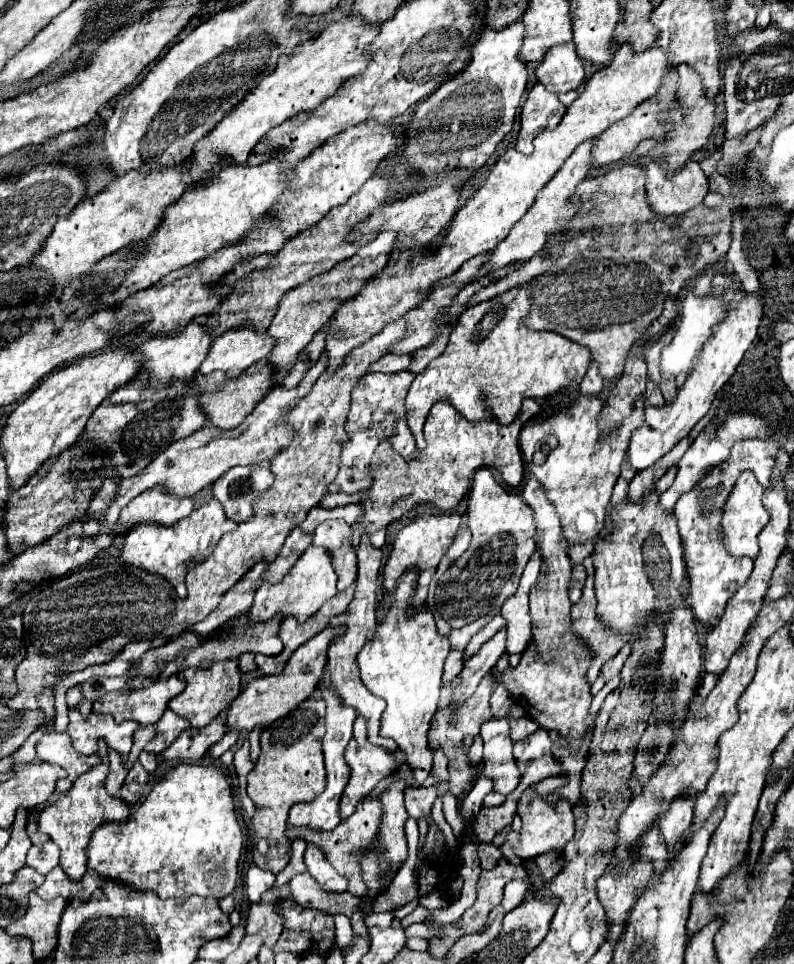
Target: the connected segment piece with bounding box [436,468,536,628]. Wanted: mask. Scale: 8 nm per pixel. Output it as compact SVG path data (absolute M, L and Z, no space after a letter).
M480 468L474 476L468 496L468 516L472 542L468 552L460 556L464 564L458 558L438 580L436 588L436 614L446 618L452 628L462 628L486 616L492 606L502 606L516 592L524 566L536 550L534 510L518 492L514 494L504 488L490 468Z

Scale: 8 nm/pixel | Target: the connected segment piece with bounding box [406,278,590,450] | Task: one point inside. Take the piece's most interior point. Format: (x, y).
(511, 363)

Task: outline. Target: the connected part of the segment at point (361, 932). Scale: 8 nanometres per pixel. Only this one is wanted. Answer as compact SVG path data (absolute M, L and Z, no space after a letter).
M356 910L354 916L352 916L352 930L354 930L354 934L358 934L358 936L362 936L362 938L368 940L368 930L364 926L364 916L362 916L360 910Z

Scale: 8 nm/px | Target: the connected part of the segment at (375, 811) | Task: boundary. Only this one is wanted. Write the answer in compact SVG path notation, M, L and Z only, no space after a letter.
M364 798L362 802L358 802L356 810L352 816L344 818L334 830L310 830L308 826L302 826L300 830L298 828L288 828L288 836L290 840L294 838L304 838L306 842L314 842L316 846L320 846L324 850L324 854L328 856L328 860L332 862L332 866L336 866L336 870L348 878L348 892L354 894L354 896L366 896L368 894L368 888L366 888L366 882L362 878L362 872L360 872L360 860L362 856L366 856L368 852L372 852L374 848L378 852L382 852L382 846L378 844L380 840L380 824L382 824L382 812L384 812L384 804L380 798Z

